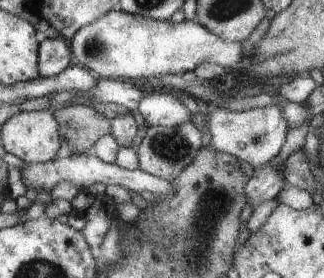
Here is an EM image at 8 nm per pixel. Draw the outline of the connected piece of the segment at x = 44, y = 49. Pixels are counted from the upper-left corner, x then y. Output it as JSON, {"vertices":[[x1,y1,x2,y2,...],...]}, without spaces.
{"vertices":[[60,35,54,38,46,37,40,48,42,77,61,73,68,65,73,64,74,58,69,46]]}

